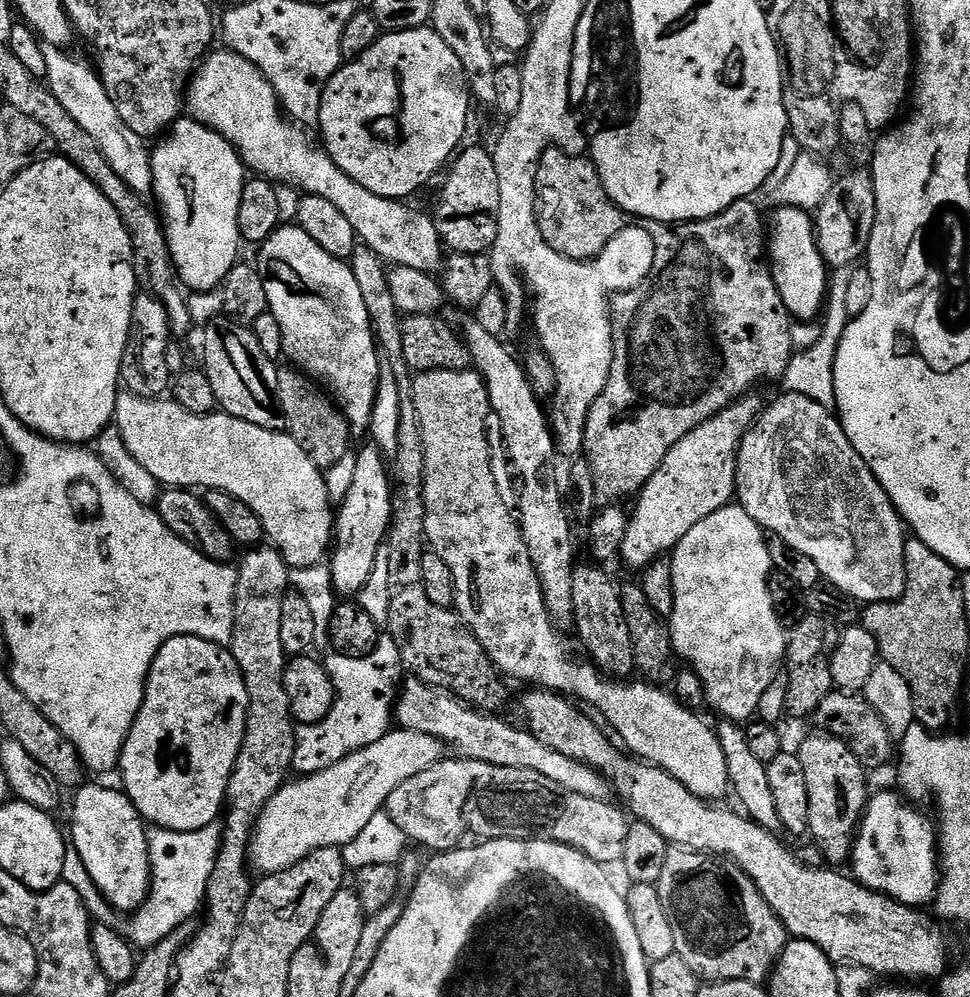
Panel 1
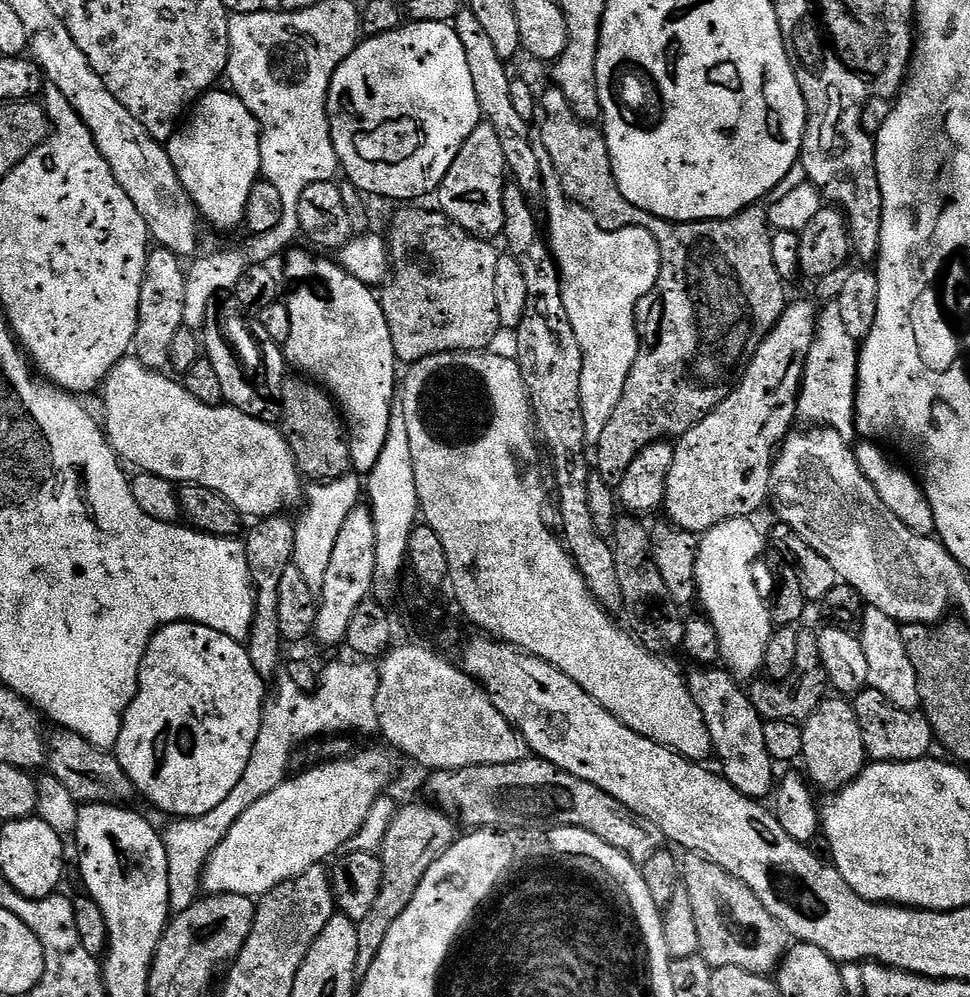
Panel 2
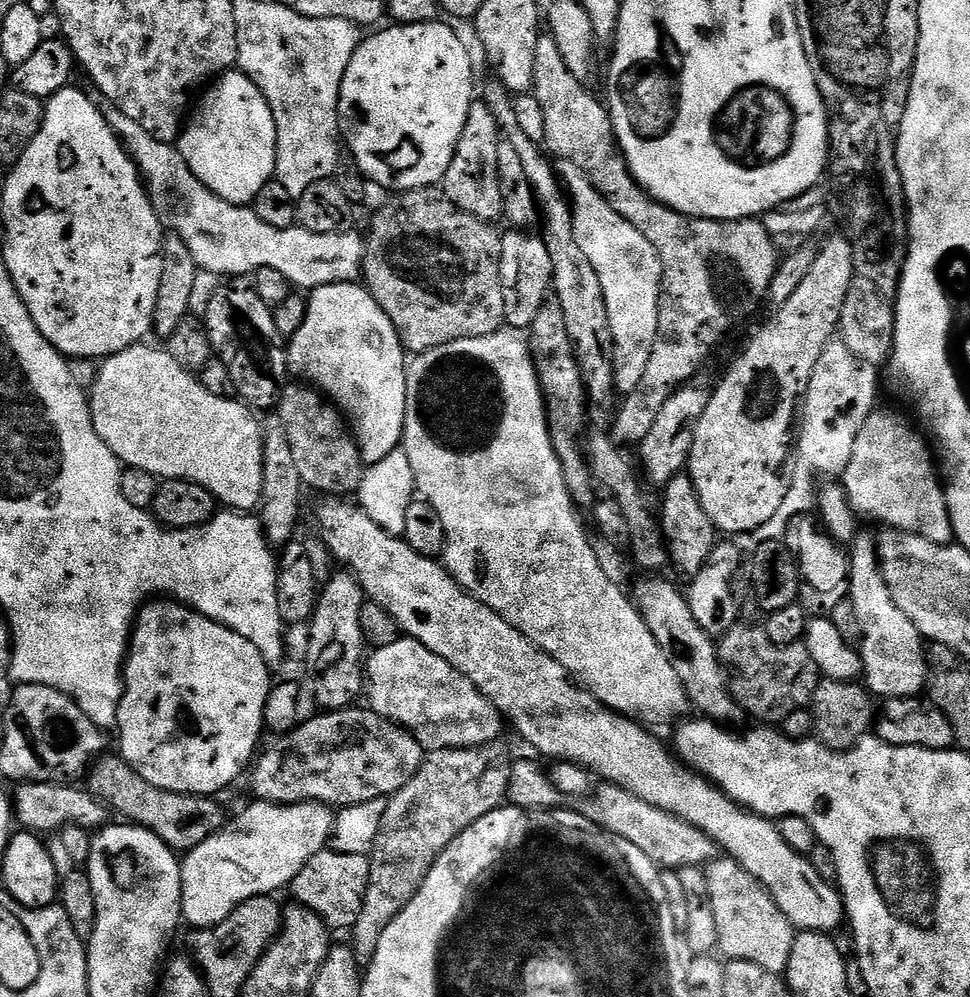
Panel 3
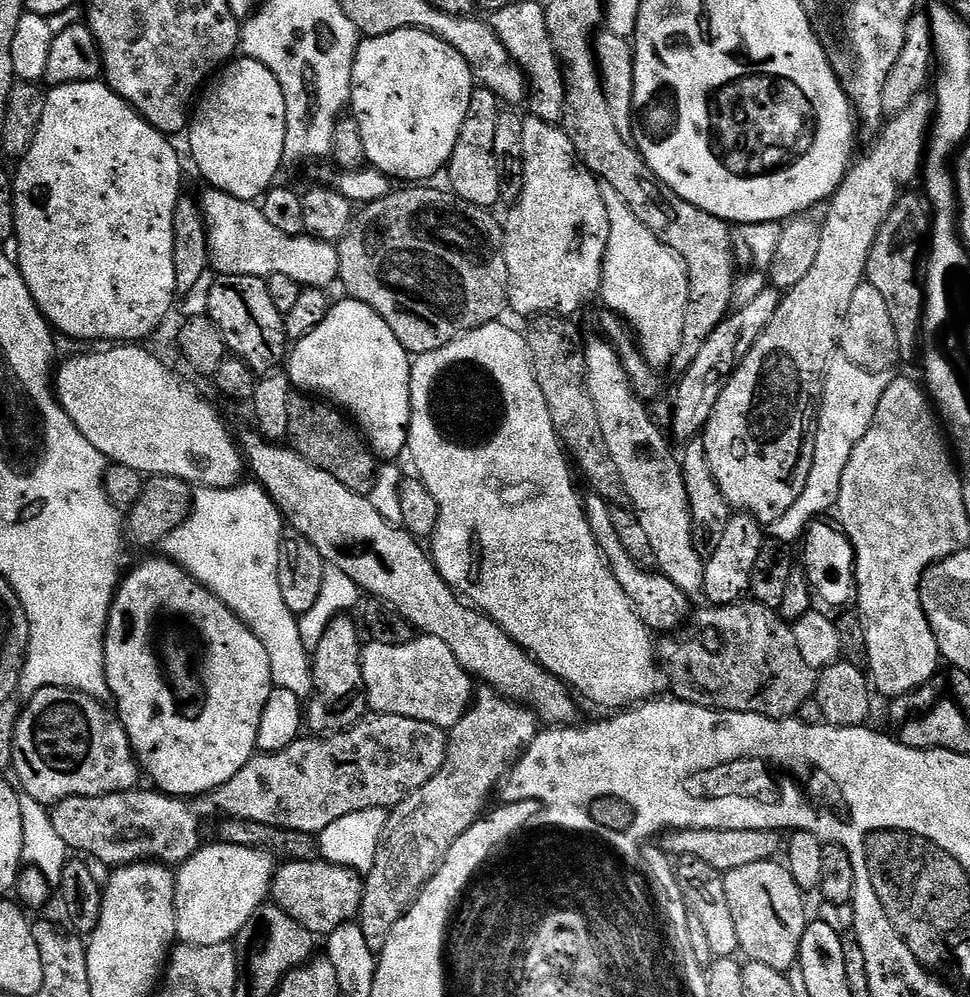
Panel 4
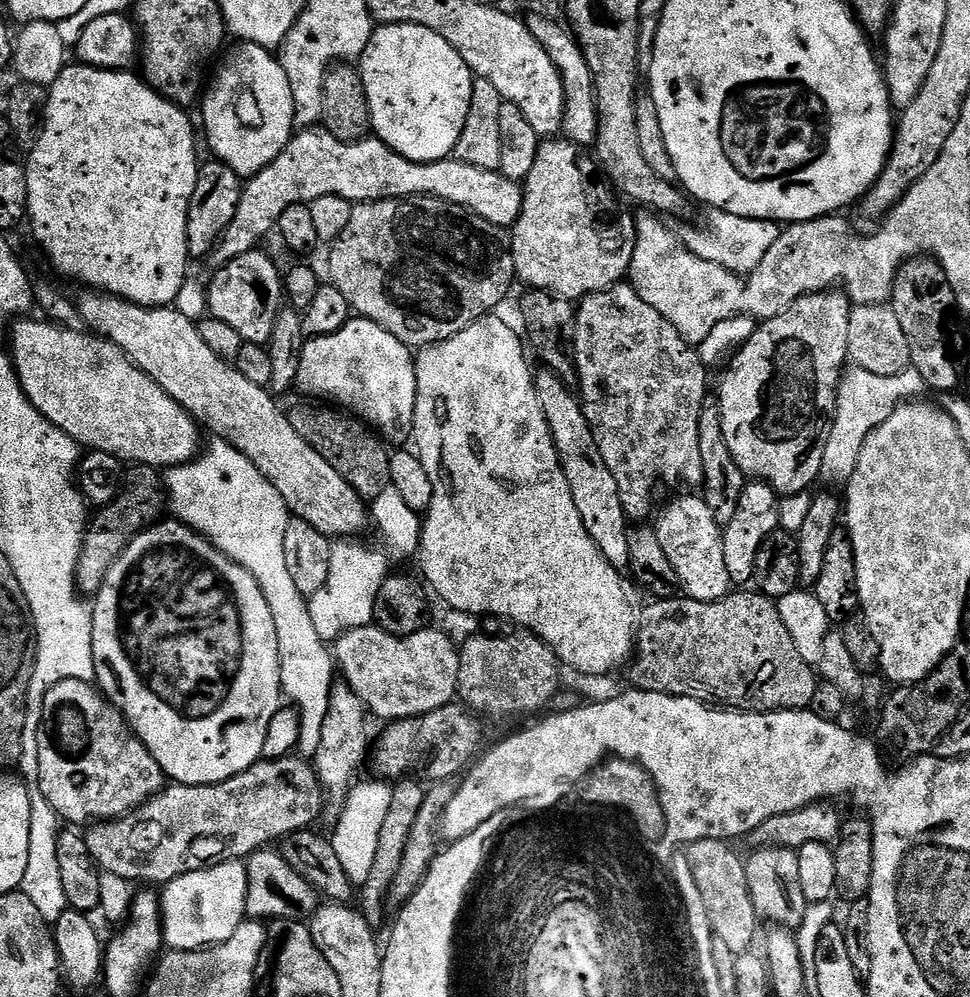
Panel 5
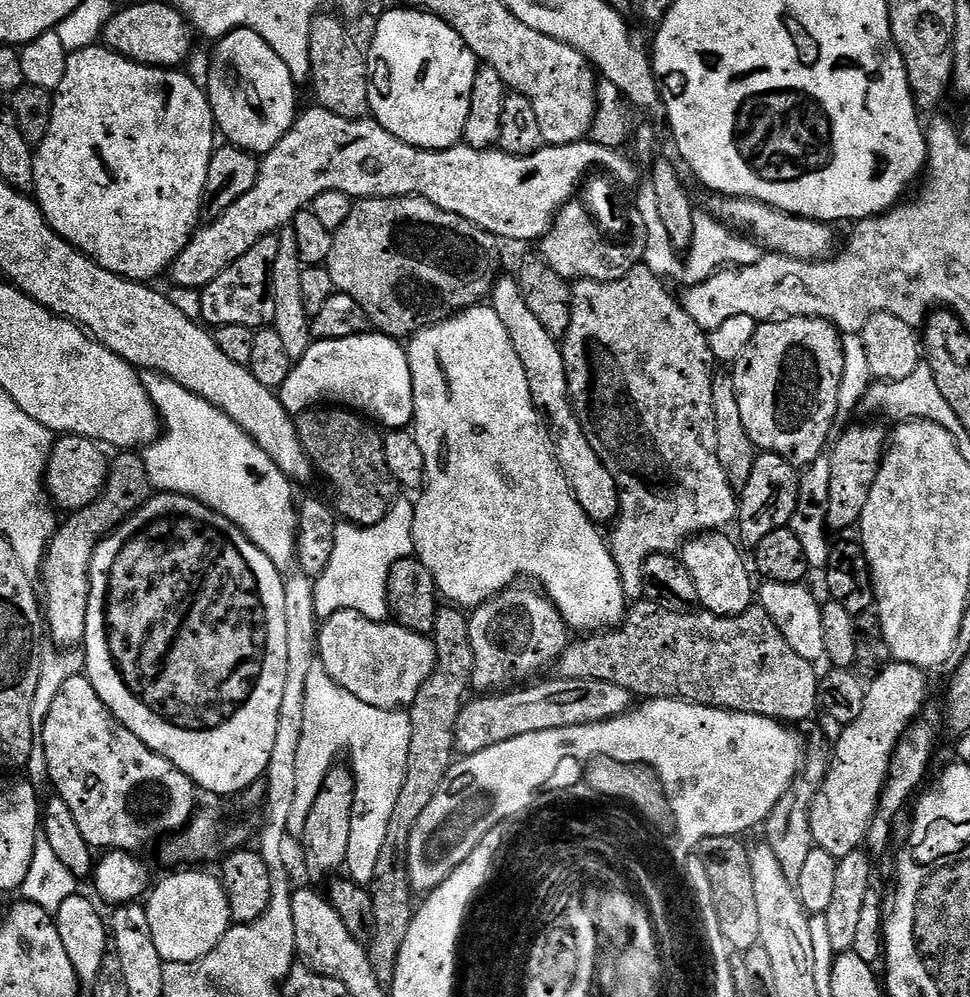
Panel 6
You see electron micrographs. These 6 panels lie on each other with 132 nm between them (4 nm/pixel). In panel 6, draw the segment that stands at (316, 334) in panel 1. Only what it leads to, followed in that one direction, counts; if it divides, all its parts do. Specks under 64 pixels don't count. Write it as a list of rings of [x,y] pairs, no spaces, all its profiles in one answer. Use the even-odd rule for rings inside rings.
[[[369,330],[360,336],[337,340],[316,340],[301,360],[292,365],[290,378],[278,389],[282,406],[293,418],[317,406],[343,406],[371,418],[377,425],[385,424],[388,430],[404,430],[414,421],[414,394],[412,375],[405,345],[399,339]]]

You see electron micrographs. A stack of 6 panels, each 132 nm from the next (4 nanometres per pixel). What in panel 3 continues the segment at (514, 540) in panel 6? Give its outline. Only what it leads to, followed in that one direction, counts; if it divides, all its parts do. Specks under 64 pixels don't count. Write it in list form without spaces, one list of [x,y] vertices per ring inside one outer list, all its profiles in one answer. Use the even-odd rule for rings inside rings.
[[[501,330],[483,336],[482,338],[466,338],[458,342],[450,342],[446,346],[438,346],[429,352],[421,352],[416,360],[407,365],[408,370],[408,402],[406,422],[404,423],[404,439],[402,451],[410,458],[410,466],[416,475],[416,487],[419,495],[438,510],[444,527],[444,550],[442,563],[455,580],[460,583],[468,595],[482,602],[494,614],[506,618],[510,626],[514,626],[534,646],[538,646],[554,662],[558,662],[568,671],[573,680],[579,682],[591,692],[595,700],[605,704],[621,716],[643,722],[645,725],[664,724],[675,716],[683,717],[684,711],[689,711],[688,695],[684,692],[682,682],[678,682],[678,674],[674,674],[674,666],[662,654],[658,642],[654,642],[654,634],[646,626],[630,599],[629,593],[624,592],[608,577],[584,524],[580,521],[581,513],[577,505],[572,503],[572,495],[566,486],[566,478],[562,478],[562,462],[558,462],[558,454],[552,445],[548,429],[548,409],[544,402],[544,392],[540,389],[540,379],[536,373],[536,363],[532,360],[531,351],[519,335],[508,330]]]

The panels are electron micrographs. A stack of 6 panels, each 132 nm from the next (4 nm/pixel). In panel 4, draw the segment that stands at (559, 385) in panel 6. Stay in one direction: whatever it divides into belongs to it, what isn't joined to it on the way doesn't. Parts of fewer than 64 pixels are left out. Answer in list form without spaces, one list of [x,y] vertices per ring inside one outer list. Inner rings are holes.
[[[588,494],[583,497],[582,503],[584,517],[590,522],[590,530],[598,542],[601,554],[604,555],[604,561],[614,574],[614,578],[618,578],[618,586],[626,590],[626,598],[630,598],[630,606],[634,606],[638,618],[642,618],[642,622],[653,633],[675,633],[681,627],[679,624],[688,616],[689,593],[678,590],[678,586],[674,586],[674,582],[670,582],[670,578],[663,576],[659,570],[649,570],[638,566],[638,562],[634,562],[634,558],[626,554],[622,541],[618,539],[618,534],[614,534],[614,521],[610,518],[612,508],[609,501],[602,496]]]

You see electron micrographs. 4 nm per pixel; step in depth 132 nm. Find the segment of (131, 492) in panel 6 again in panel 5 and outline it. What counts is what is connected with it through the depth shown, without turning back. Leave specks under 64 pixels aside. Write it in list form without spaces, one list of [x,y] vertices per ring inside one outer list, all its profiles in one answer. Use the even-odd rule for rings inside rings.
[[[132,464],[124,473],[124,484],[118,498],[99,509],[87,525],[76,567],[77,589],[85,597],[95,597],[102,582],[106,582],[106,574],[110,574],[112,563],[124,553],[126,546],[130,546],[130,542],[139,532],[152,527],[165,512],[166,489],[161,473],[149,464]]]

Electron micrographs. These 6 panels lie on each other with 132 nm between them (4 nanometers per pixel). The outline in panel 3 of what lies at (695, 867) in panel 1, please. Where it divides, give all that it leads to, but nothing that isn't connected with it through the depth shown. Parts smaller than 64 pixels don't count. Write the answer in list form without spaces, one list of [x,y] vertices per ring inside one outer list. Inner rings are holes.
[[[731,858],[713,860],[707,865],[705,872],[708,873],[703,873],[702,878],[708,884],[708,893],[712,899],[714,922],[718,926],[718,938],[720,939],[719,951],[724,951],[729,961],[745,960],[754,962],[754,966],[762,966],[762,970],[770,970],[777,974],[787,973],[790,954],[798,932],[788,921],[786,914],[782,914],[782,910],[776,905],[770,893],[745,868],[741,868]]]

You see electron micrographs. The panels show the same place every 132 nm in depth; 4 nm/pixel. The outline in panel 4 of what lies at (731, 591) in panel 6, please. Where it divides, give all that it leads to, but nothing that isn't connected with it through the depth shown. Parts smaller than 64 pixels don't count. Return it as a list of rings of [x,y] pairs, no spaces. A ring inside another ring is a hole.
[[[589,335],[584,341],[586,390],[590,390],[590,402],[594,402],[594,411],[598,413],[602,438],[606,438],[610,455],[618,465],[618,474],[622,474],[627,503],[642,522],[642,530],[646,530],[646,539],[654,549],[656,568],[670,578],[678,590],[699,593],[704,586],[705,557],[694,546],[692,512],[688,508],[679,459],[675,455],[672,457],[669,441],[666,436],[664,441],[659,426],[652,421],[647,406],[640,401],[643,399],[632,387],[632,380],[620,361],[620,353],[603,335],[595,335]]]

